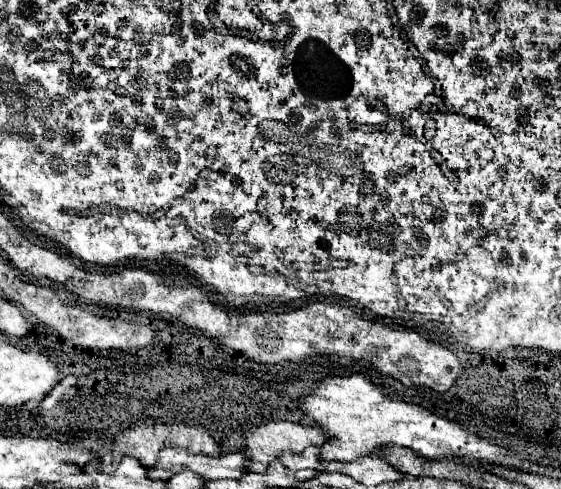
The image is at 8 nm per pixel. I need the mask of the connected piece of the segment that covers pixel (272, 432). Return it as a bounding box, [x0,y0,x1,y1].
[248,420,328,472]

